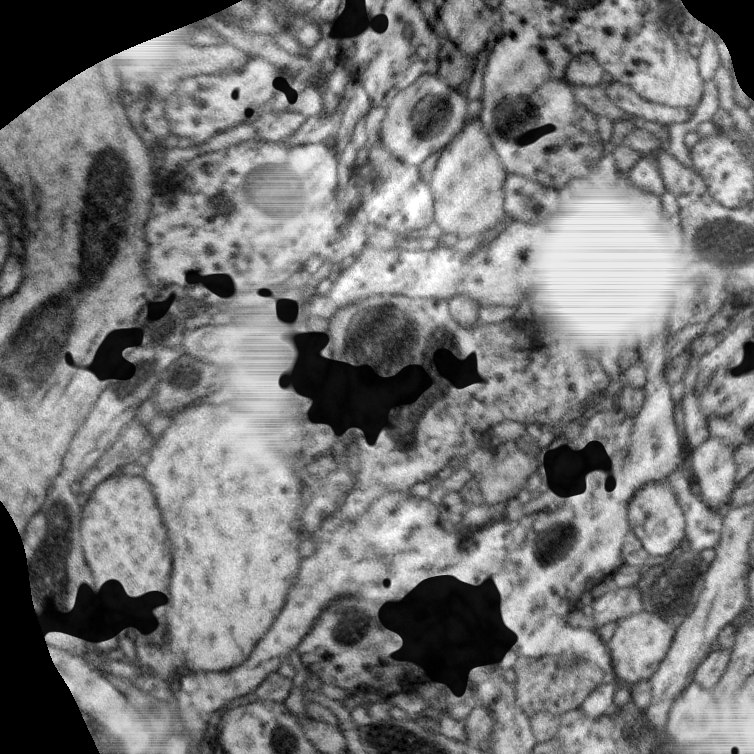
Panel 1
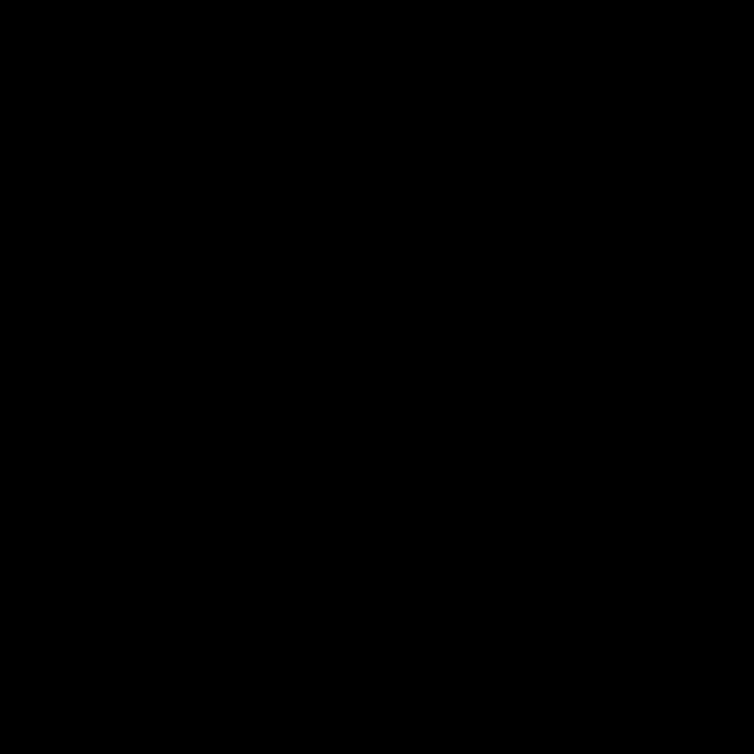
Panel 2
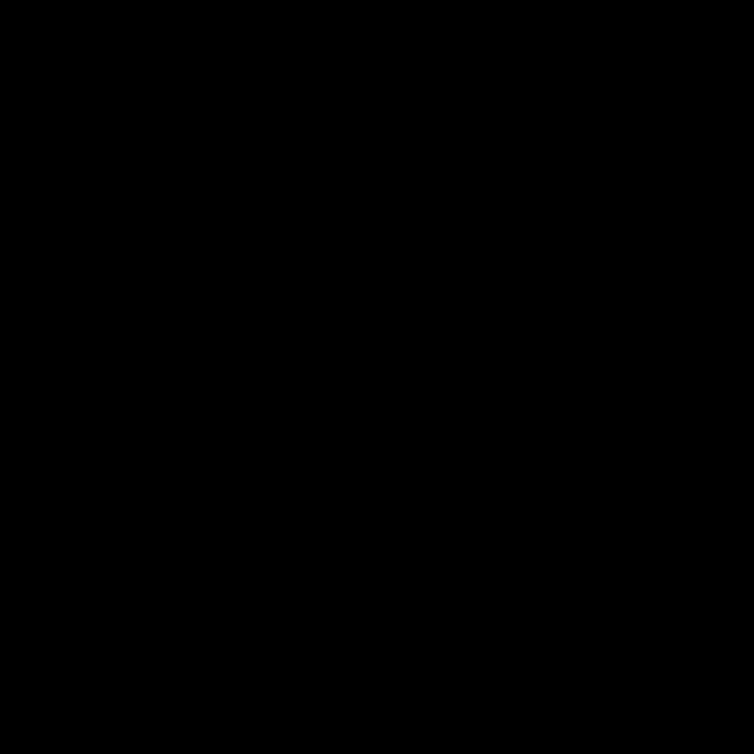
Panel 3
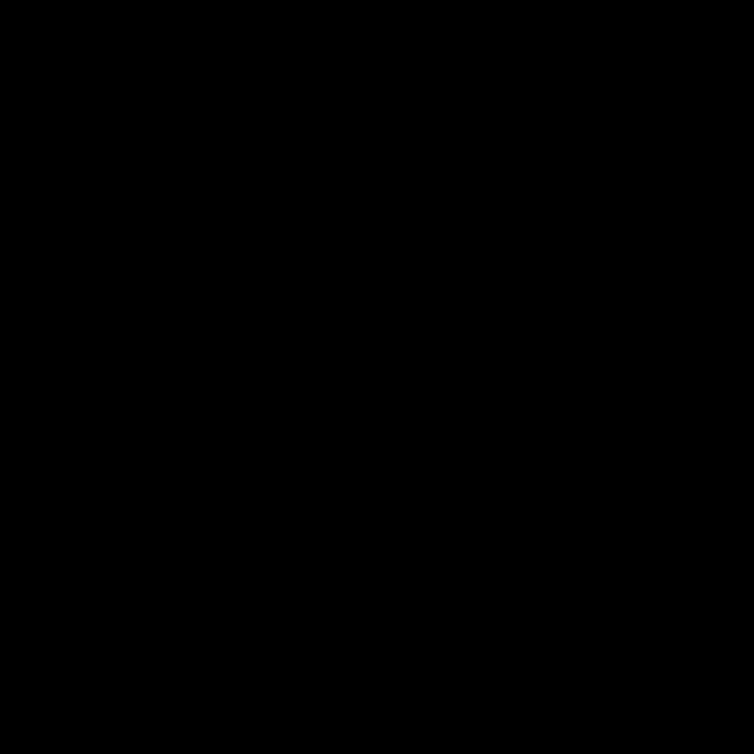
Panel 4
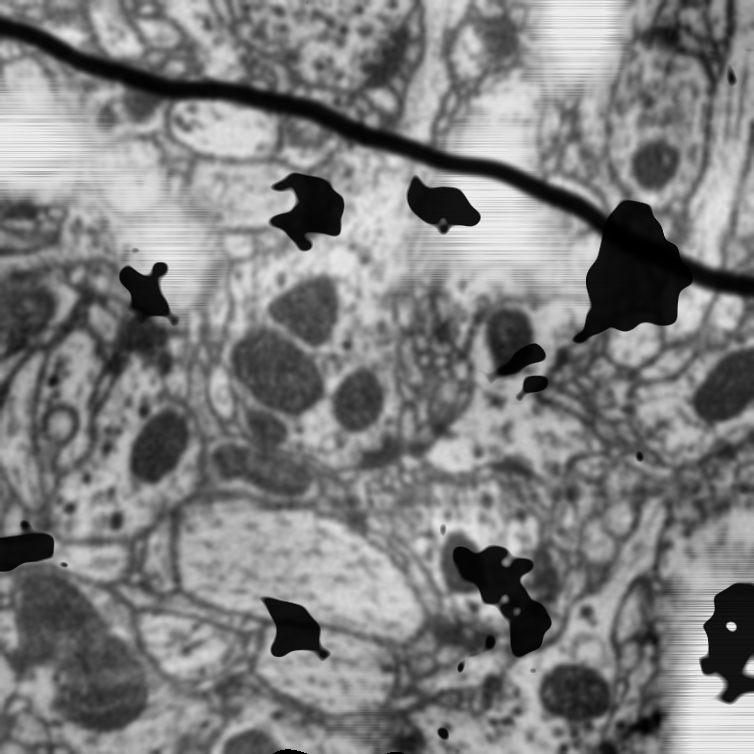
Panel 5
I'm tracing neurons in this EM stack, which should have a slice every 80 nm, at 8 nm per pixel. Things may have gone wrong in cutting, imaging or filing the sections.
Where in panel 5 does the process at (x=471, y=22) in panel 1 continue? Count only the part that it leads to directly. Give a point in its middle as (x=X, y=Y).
(x=30, y=86)

